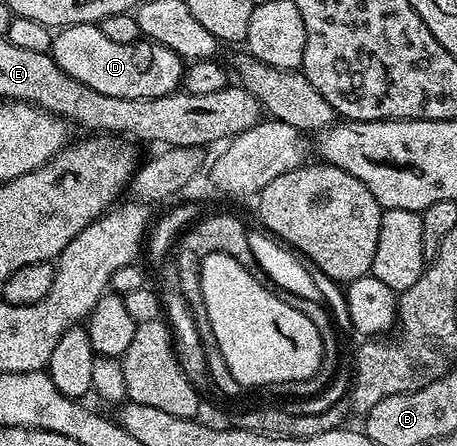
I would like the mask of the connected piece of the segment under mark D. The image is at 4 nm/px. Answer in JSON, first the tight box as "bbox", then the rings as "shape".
{"bbox":[53,23,183,97],"shape":[[[76,23],[60,28],[53,36],[53,59],[71,77],[91,85],[107,97],[163,97],[174,94],[183,83],[183,60],[171,49],[152,41],[119,45],[107,41],[96,23]]]}

